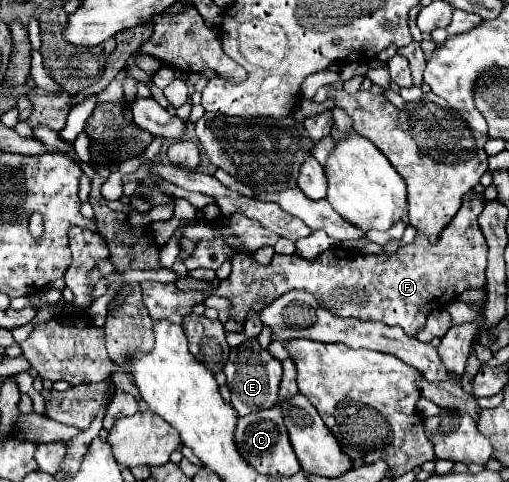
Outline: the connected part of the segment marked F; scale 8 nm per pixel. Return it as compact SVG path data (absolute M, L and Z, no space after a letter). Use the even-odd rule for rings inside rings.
M468 192L462 198L462 208L442 230L436 244L430 244L428 238L418 232L412 244L402 246L396 252L346 254L346 248L330 248L312 262L294 254L276 254L268 266L258 264L250 256L236 254L232 258L230 276L222 280L220 286L210 293L181 291L174 282L143 281L140 284L142 298L152 320L170 320L174 324L182 324L184 314L192 312L195 304L201 303L209 295L222 296L232 304L230 318L244 324L248 312L260 312L262 308L266 308L266 304L272 304L272 300L280 298L290 290L304 290L318 300L320 308L326 308L334 316L376 320L390 326L400 326L408 336L414 336L424 326L426 316L434 308L446 306L464 290L486 286L484 270L488 246L478 226L478 216L484 204L486 200L482 194ZM344 292L348 296L346 300Z

